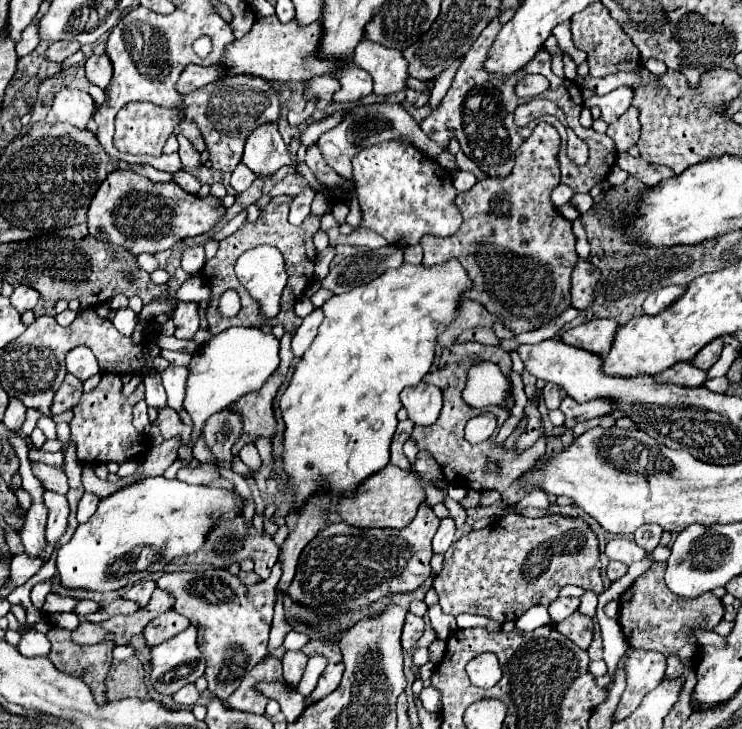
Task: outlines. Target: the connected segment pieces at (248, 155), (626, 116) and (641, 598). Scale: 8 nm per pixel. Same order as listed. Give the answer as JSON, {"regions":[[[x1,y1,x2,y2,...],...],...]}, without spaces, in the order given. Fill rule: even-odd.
{"regions":[[[266,122,260,124,246,140,246,148,244,148,244,164,248,164,248,168,252,168,252,172,256,172,258,178,264,178,272,172,276,172,280,166,286,164,294,164,296,172,306,176,308,184,312,184,318,192,322,192,324,188,318,184,316,176,312,176,312,172,308,172,308,168,302,164,298,164,296,160,290,158,288,148,278,132,278,122]],[[630,106,614,124,608,126,606,134,616,142,618,152,626,152,630,146,636,146,640,140,640,112]],[[656,562,648,572,638,576,634,584,620,596,620,616,618,622,632,648,658,650,666,656,678,656,688,668,696,668,696,658,700,658,700,644,696,650,696,630,714,630,722,620,724,608,716,594,706,592,700,598,676,596,664,584,666,562]]]}

